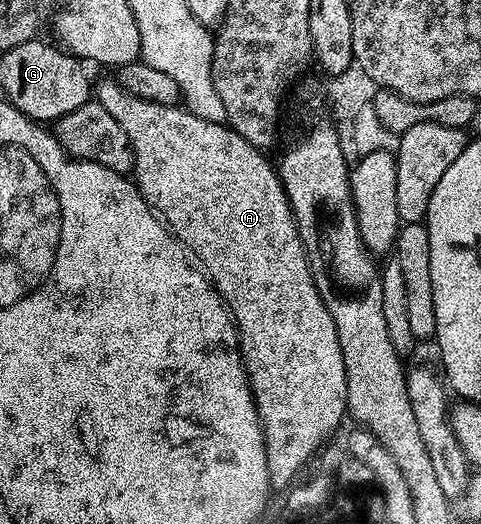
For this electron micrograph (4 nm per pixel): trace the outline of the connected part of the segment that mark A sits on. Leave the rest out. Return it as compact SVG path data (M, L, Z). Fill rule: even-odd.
M114 78L96 82L93 87L94 98L106 111L113 113L117 125L125 129L129 137L129 145L133 149L135 166L133 168L133 182L139 192L145 197L150 207L154 207L155 214L167 224L172 235L187 248L188 252L197 260L208 279L215 285L227 308L231 310L231 317L235 321L235 328L239 331L239 351L243 355L243 367L247 371L247 379L251 382L251 395L255 399L255 407L259 411L259 421L263 428L263 440L267 446L267 468L271 478L272 488L287 489L296 482L297 476L308 466L309 460L320 450L322 443L331 435L331 430L342 421L347 409L347 382L345 381L345 361L341 357L341 341L337 337L337 329L333 325L333 317L329 317L329 309L325 309L325 301L317 293L317 285L311 276L311 266L307 263L307 250L299 236L299 227L295 223L295 215L287 203L287 194L283 182L279 180L278 170L266 159L260 148L249 145L245 137L241 137L232 127L213 121L205 121L197 117L186 106L167 106L157 104L152 100L138 99Z

